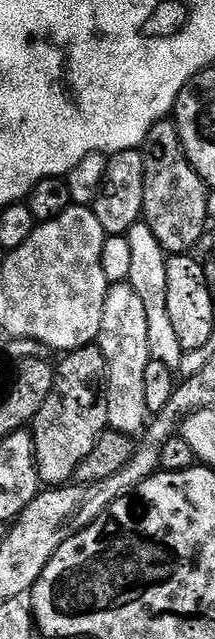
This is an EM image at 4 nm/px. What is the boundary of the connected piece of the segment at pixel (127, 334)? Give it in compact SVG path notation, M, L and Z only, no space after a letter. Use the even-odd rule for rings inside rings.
M127 282L113 283L108 289L108 297L104 303L98 347L106 362L107 427L128 438L135 437L135 432L136 435L143 433L146 427L144 415L149 415L150 412L147 396L143 392L146 366L151 359L147 324L145 308L132 285Z

